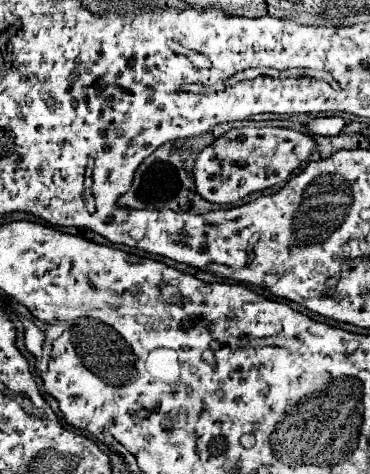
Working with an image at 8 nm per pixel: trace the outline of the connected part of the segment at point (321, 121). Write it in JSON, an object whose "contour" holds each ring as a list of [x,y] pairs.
{"contour":[[[320,116],[314,118],[308,126],[310,134],[318,134],[318,136],[336,136],[342,128],[344,128],[344,120],[340,116]]]}

